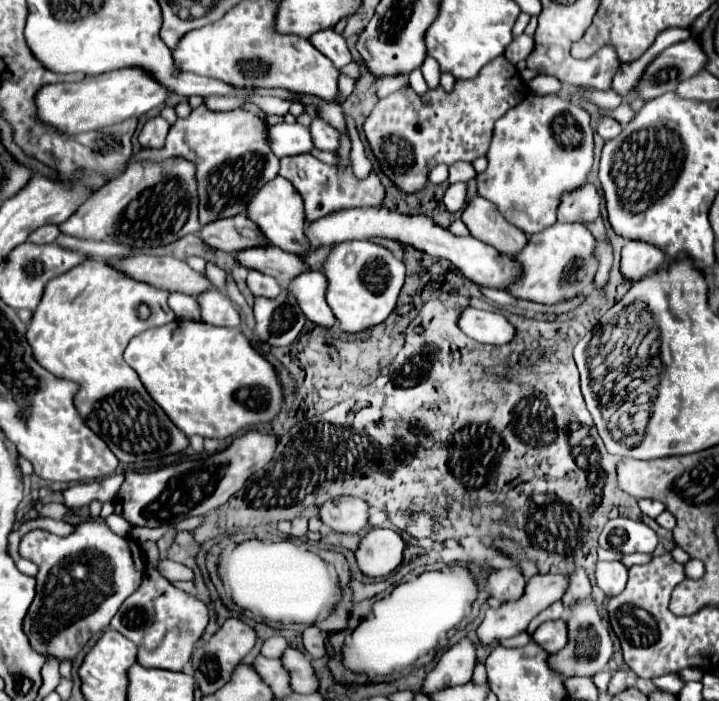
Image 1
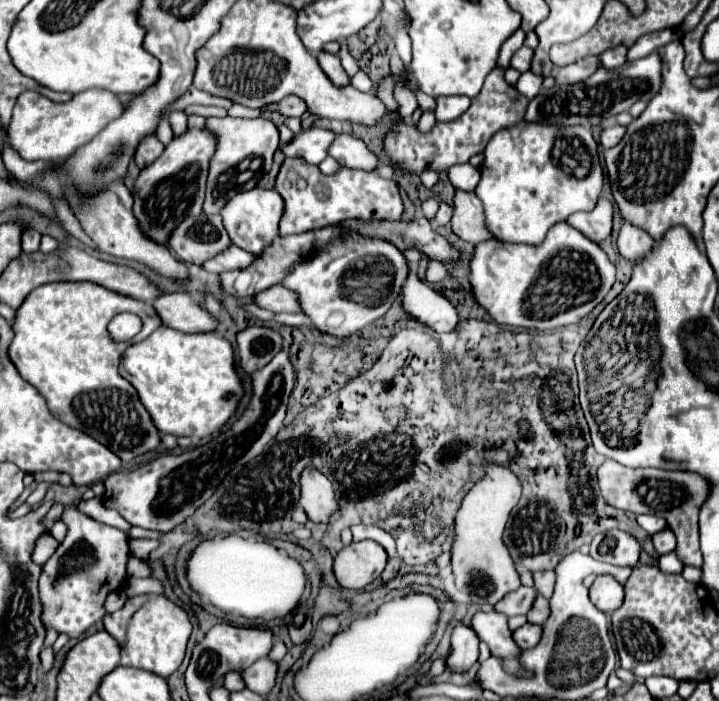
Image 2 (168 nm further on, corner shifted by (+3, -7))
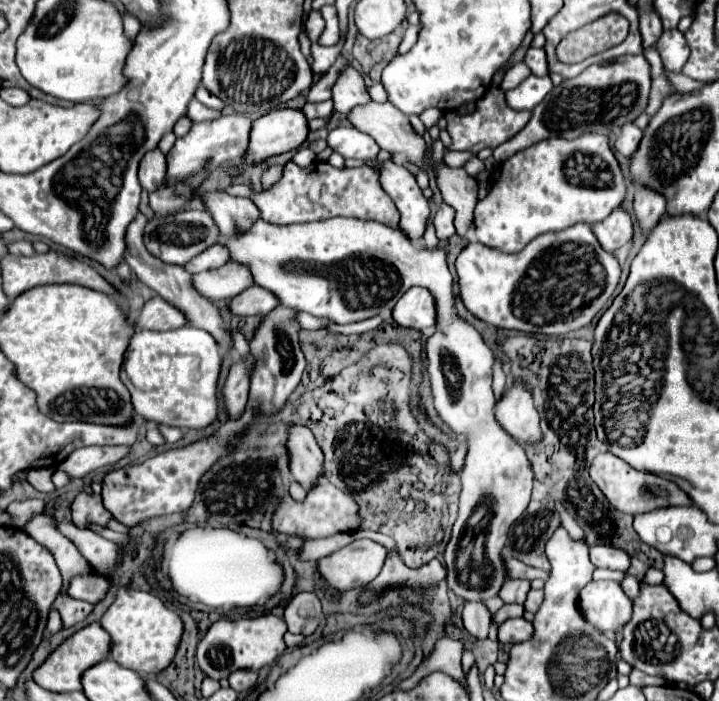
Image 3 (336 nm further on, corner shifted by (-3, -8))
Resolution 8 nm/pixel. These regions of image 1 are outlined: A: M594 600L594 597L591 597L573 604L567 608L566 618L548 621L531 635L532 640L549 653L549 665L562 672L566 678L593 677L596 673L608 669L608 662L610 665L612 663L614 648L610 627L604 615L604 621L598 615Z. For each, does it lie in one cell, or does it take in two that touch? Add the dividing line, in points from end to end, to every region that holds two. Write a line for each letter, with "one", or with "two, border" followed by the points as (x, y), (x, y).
A: two, border (566, 618), (567, 645), (561, 651), (550, 655)

